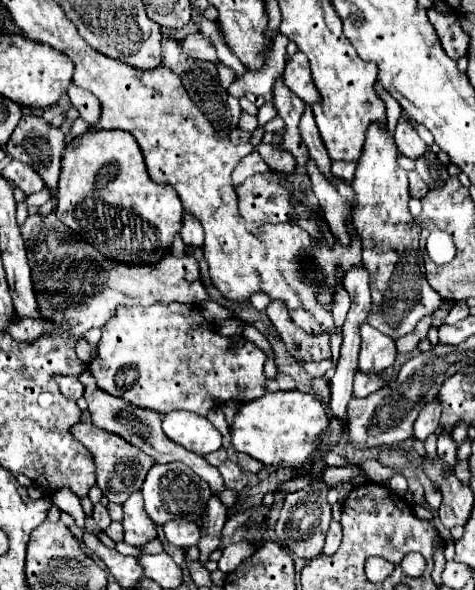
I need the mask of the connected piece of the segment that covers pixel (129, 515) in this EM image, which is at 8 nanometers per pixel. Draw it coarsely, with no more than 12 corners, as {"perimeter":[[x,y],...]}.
{"perimeter":[[135,492],[123,504],[125,542],[143,546],[157,536]]}

